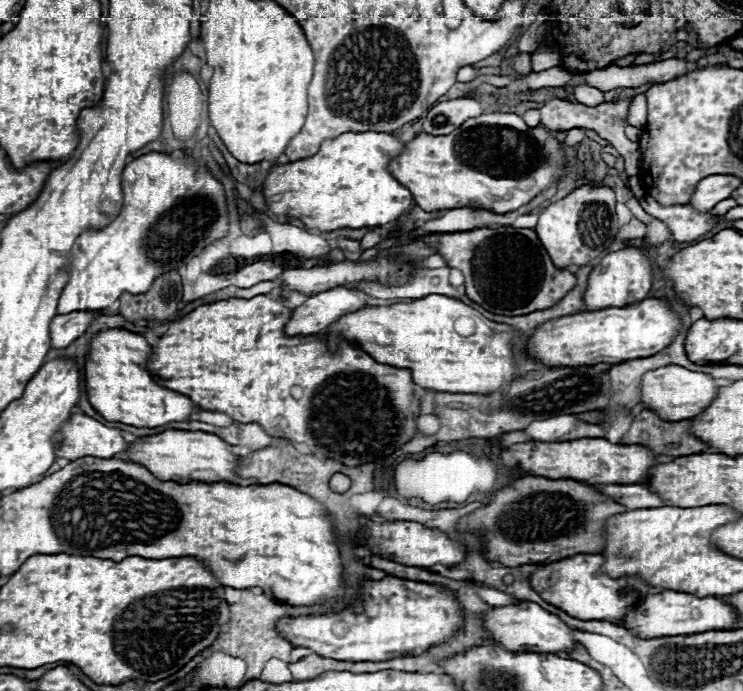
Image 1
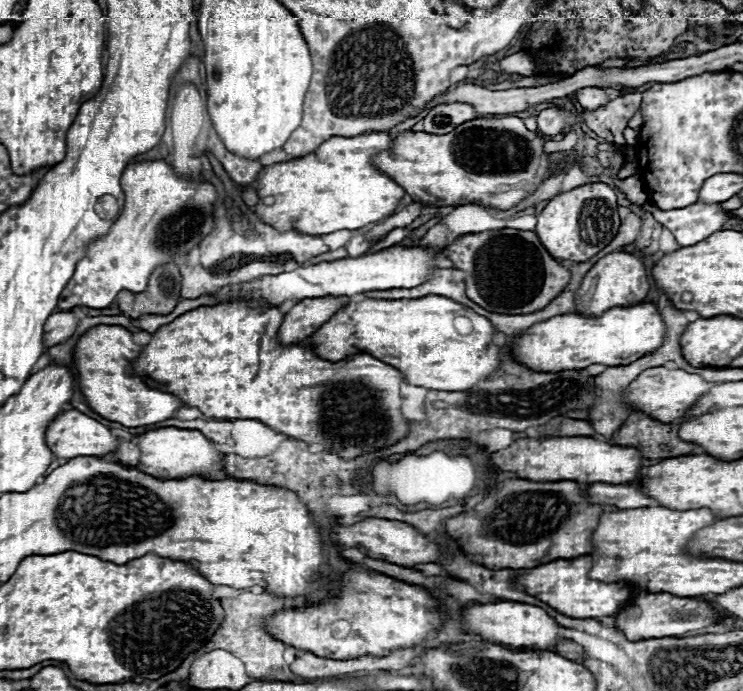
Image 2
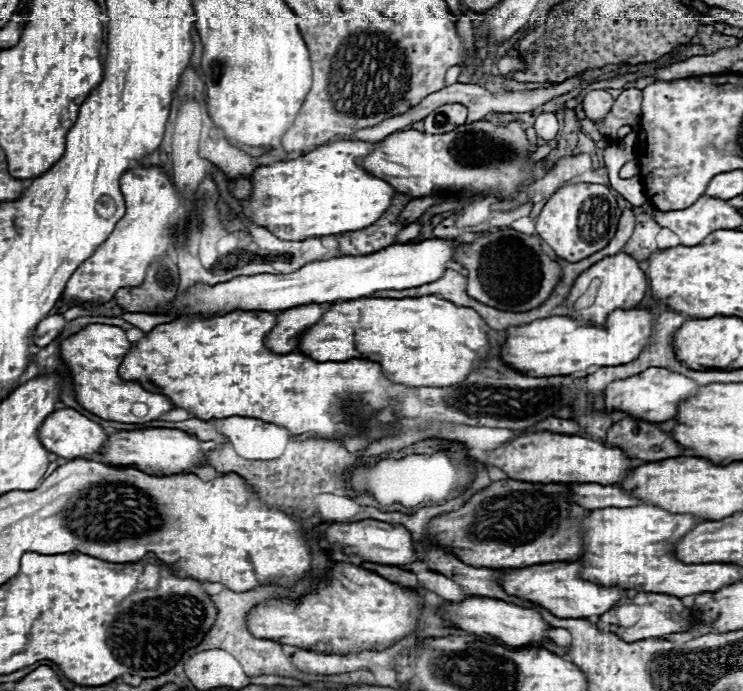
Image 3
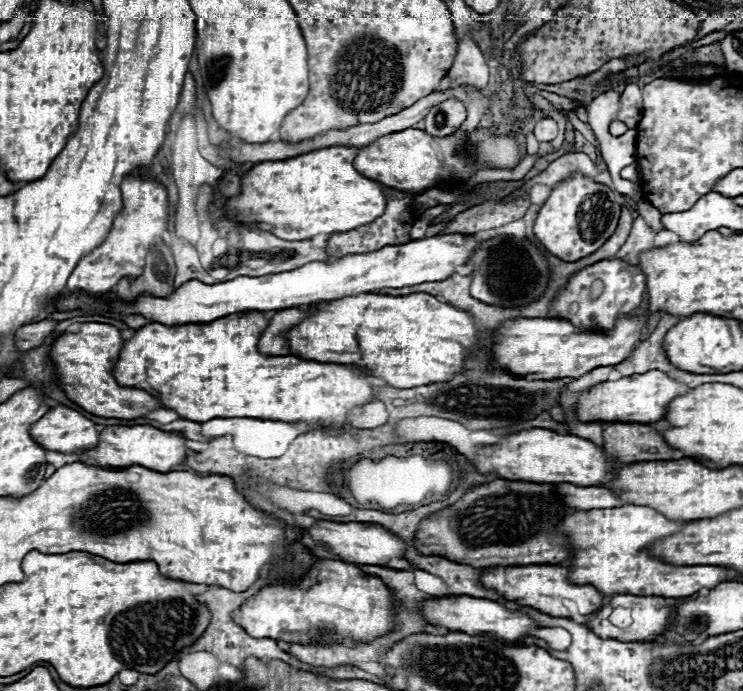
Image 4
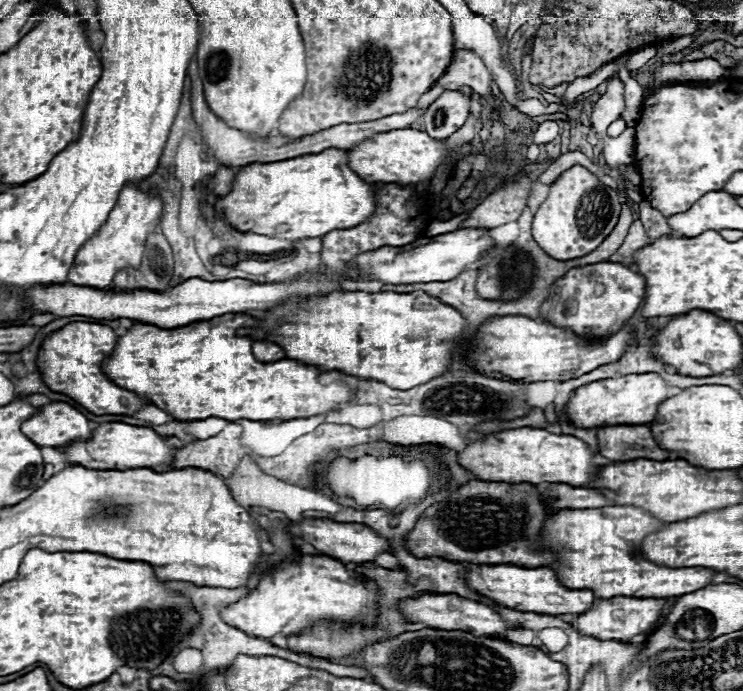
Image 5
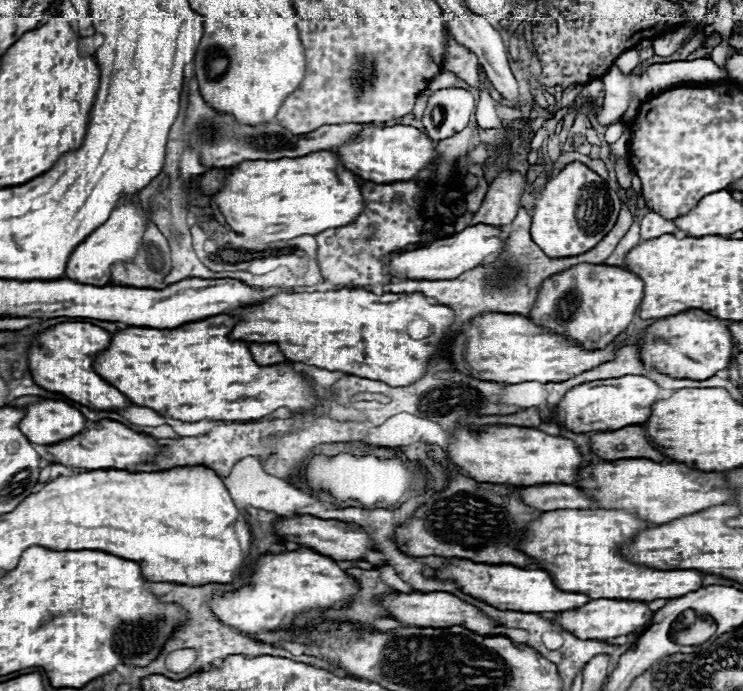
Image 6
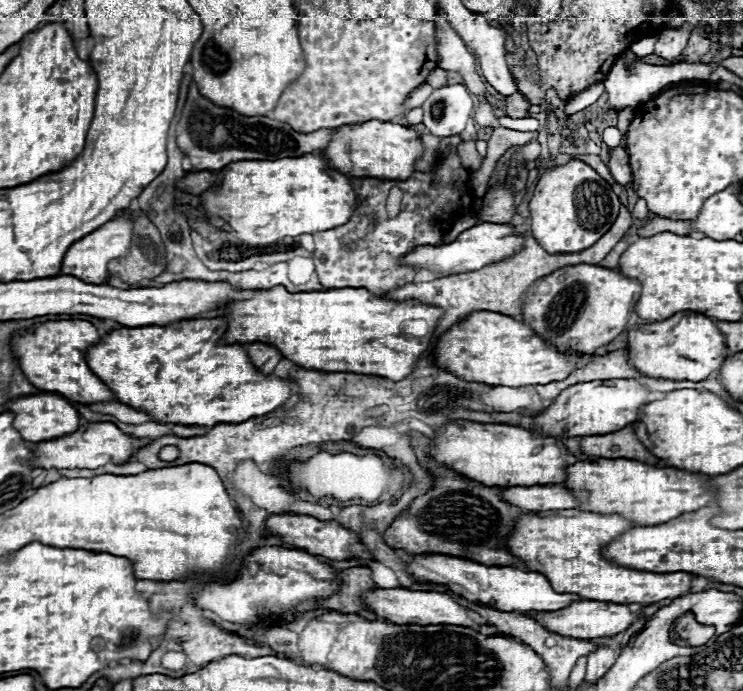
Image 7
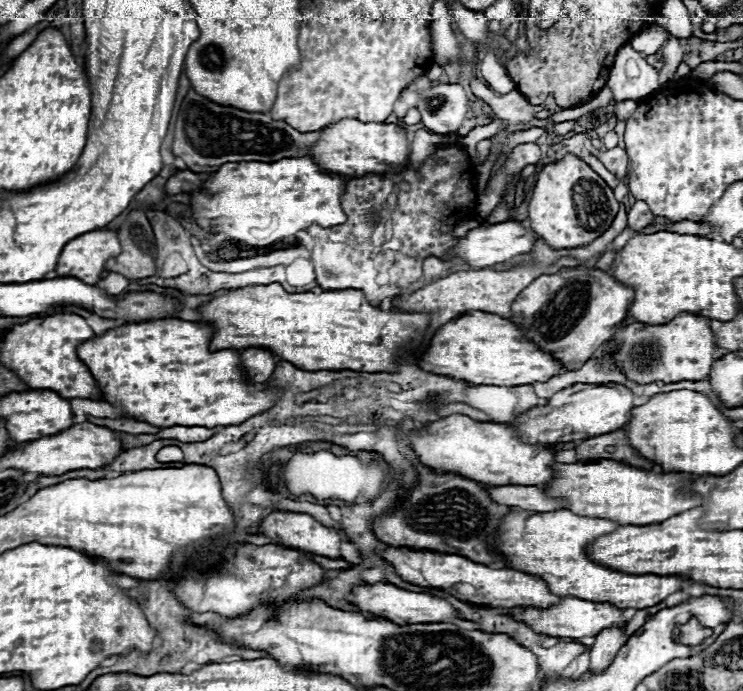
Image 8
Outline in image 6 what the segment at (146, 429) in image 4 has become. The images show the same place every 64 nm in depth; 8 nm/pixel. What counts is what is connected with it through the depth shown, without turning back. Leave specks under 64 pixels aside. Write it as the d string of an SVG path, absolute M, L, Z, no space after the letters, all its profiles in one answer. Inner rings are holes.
M100 420L100 422L88 424L80 434L72 438L66 438L58 444L48 444L46 450L54 456L54 464L62 464L70 468L86 468L86 470L102 470L102 468L124 470L132 464L150 462L160 452L160 444L152 436L138 434L120 422Z

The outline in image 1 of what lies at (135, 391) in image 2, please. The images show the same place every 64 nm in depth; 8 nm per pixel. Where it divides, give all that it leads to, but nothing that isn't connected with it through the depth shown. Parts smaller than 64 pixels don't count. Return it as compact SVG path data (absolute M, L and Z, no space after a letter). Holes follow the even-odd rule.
M122 328L100 330L90 340L90 350L84 360L84 380L90 404L98 414L110 422L122 422L128 426L156 428L168 422L184 422L198 408L186 396L158 386L152 374L146 370L146 360L152 354L152 346L134 332Z

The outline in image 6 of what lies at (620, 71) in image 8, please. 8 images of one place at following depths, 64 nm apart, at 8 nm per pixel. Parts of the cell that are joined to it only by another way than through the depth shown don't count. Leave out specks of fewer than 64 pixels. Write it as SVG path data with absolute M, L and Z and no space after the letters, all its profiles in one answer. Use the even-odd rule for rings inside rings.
M698 58L698 60L682 60L682 62L668 62L668 64L652 64L644 70L640 70L638 74L622 74L618 70L618 66L612 66L604 76L604 106L602 110L598 110L598 122L600 124L610 124L614 120L620 120L620 116L626 112L626 108L630 106L632 100L644 102L650 98L650 94L658 94L674 84L682 84L682 82L706 82L706 80L720 80L724 78L724 72L710 60L710 58Z

